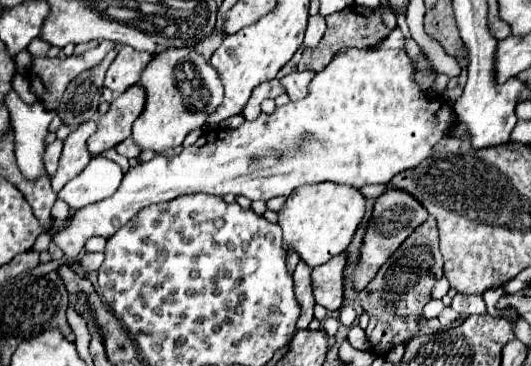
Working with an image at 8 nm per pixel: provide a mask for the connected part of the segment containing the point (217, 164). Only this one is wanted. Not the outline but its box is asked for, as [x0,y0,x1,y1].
[53,49,455,259]

